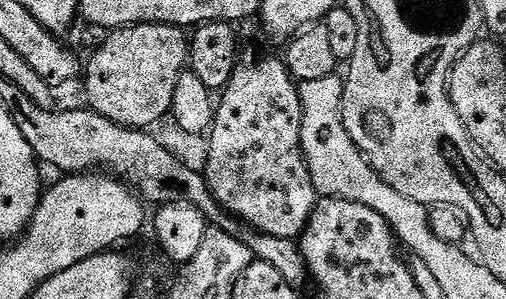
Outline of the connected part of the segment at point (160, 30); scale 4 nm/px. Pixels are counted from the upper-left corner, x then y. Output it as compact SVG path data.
M141 24L138 26L122 26L111 31L108 39L96 50L96 55L86 62L84 90L88 93L87 105L96 110L106 120L114 120L114 124L129 126L135 130L152 128L155 122L169 117L174 100L174 88L178 88L178 80L184 75L190 62L190 38L181 27L167 24Z

